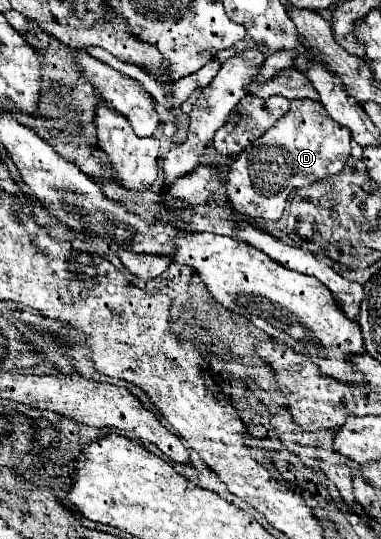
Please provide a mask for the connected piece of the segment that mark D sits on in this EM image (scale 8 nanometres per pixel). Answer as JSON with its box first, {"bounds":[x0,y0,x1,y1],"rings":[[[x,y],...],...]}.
{"bounds":[225,98,351,222],"rings":[[[309,98],[291,100],[289,112],[277,122],[277,126],[271,126],[261,138],[257,138],[257,142],[251,142],[251,146],[247,146],[229,166],[225,178],[227,200],[235,210],[251,218],[277,222],[291,192],[343,170],[351,154],[349,140],[349,128],[333,122],[319,102]]]}

